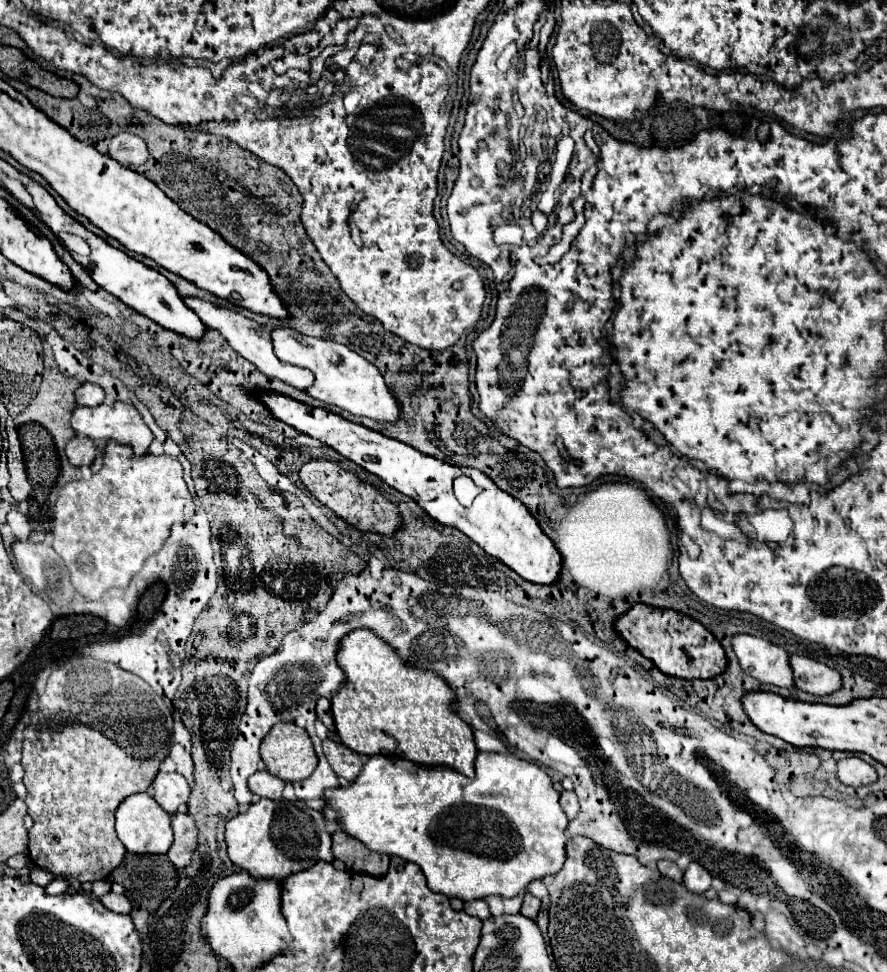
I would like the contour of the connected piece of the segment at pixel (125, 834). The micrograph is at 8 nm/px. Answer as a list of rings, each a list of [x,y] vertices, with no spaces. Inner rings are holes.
[[[132,794],[116,810],[116,834],[132,854],[166,854],[172,846],[170,814],[150,794]]]

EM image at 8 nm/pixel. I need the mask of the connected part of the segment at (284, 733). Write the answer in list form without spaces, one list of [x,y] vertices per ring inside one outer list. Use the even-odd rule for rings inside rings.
[[[278,722],[262,740],[260,754],[266,770],[284,782],[310,778],[318,764],[308,732],[294,722]]]

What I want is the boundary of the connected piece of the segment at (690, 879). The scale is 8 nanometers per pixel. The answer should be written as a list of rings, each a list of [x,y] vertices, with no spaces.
[[[690,862],[690,866],[684,870],[684,886],[690,892],[696,894],[704,894],[710,888],[712,876],[706,876],[708,872],[698,864],[698,862]]]

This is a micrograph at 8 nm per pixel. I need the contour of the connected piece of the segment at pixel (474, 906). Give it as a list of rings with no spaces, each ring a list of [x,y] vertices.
[[[472,900],[472,902],[464,902],[464,912],[470,916],[476,916],[480,920],[490,918],[490,910],[488,904],[484,900]]]

